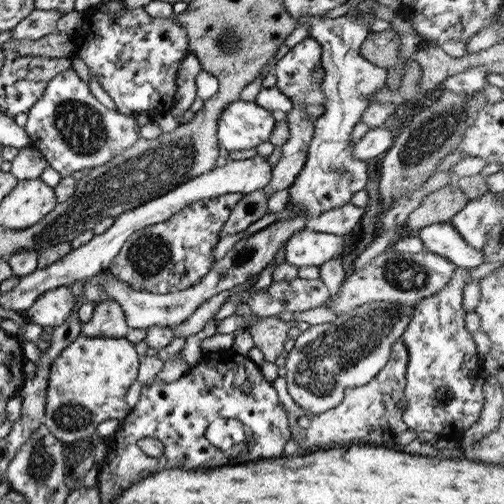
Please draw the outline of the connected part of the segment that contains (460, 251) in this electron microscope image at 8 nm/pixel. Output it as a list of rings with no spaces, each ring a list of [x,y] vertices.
[[[433,223],[415,232],[424,252],[449,259],[456,267],[474,268],[484,263],[480,251],[466,245],[450,223]]]

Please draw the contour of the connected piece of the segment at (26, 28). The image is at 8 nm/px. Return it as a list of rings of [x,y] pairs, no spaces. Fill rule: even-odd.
[[[35,9],[15,26],[9,40],[39,40],[55,31],[56,21],[60,16],[60,12]]]

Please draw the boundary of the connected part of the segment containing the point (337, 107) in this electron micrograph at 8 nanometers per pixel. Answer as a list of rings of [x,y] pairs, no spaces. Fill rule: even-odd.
[[[349,15],[349,17],[341,16],[338,18],[301,16],[301,18],[294,18],[294,20],[297,26],[307,25],[309,27],[307,28],[309,37],[321,46],[321,69],[325,73],[323,74],[323,82],[321,82],[321,93],[325,95],[325,103],[323,113],[314,119],[305,166],[301,168],[301,172],[294,178],[288,188],[288,200],[285,210],[283,210],[282,214],[277,214],[276,219],[273,219],[271,223],[284,220],[284,218],[294,218],[298,214],[304,214],[307,219],[311,216],[319,216],[332,208],[347,204],[353,194],[364,189],[365,182],[367,182],[367,170],[363,161],[356,160],[351,156],[351,148],[354,147],[354,143],[351,141],[351,130],[360,120],[361,113],[370,103],[371,96],[384,88],[386,80],[385,69],[374,66],[365,58],[361,58],[359,54],[359,48],[363,40],[370,33],[367,22],[371,20],[371,15]]]

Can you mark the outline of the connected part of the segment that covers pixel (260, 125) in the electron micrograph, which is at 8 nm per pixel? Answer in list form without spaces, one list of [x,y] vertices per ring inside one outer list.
[[[231,102],[221,110],[216,141],[227,152],[255,148],[268,140],[276,121],[272,114],[254,102]]]

